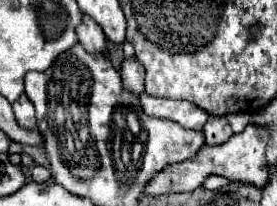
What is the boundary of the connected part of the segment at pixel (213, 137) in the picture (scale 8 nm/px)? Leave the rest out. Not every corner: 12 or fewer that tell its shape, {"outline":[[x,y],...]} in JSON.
{"outline":[[204,125],[206,145],[230,139],[230,125]]}

